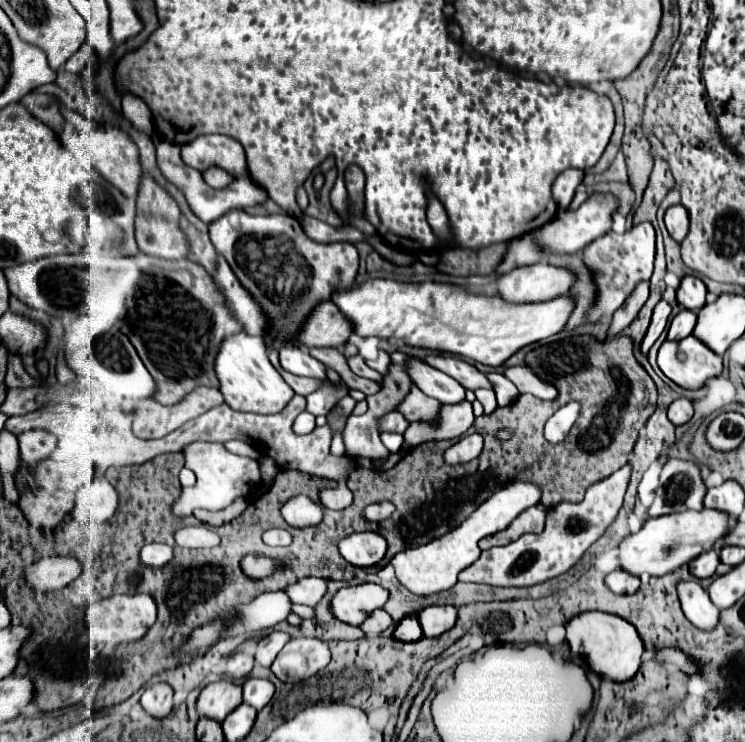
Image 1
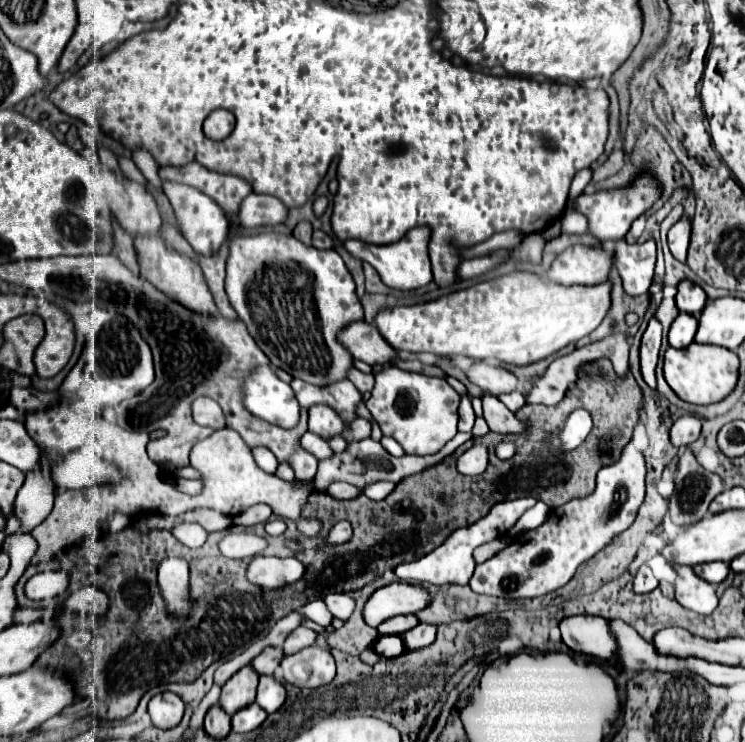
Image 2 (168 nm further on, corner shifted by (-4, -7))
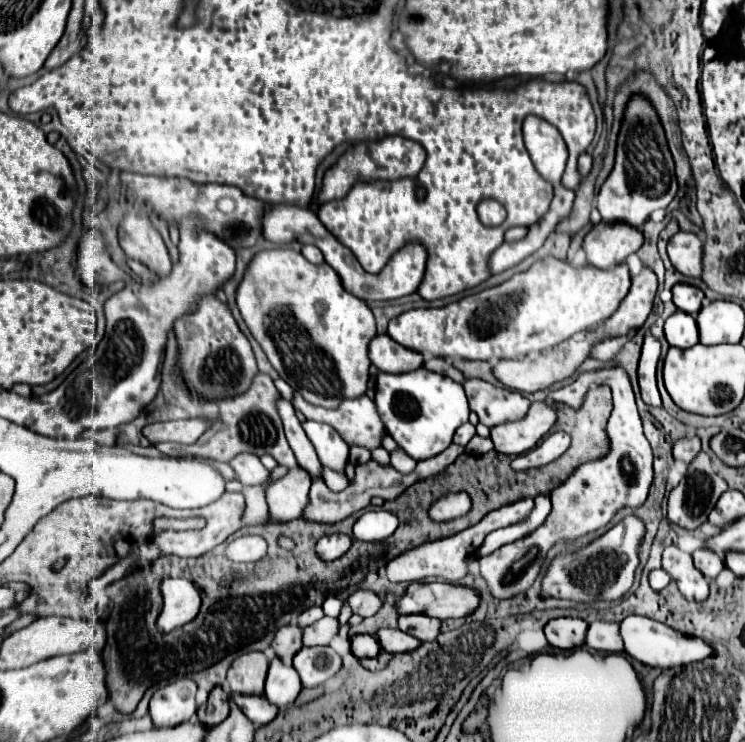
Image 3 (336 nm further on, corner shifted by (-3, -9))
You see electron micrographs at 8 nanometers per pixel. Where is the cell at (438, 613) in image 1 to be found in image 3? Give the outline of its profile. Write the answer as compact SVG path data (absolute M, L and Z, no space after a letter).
M380 628L376 632L376 640L378 640L378 644L380 644L382 650L392 652L392 654L414 650L414 648L420 646L418 640L410 638L408 634L404 634L402 630L396 630L396 628Z

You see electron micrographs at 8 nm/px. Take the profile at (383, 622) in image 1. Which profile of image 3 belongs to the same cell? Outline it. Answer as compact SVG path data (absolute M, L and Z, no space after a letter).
M406 614L406 616L400 616L398 626L402 632L418 638L420 642L430 642L430 640L436 640L436 636L440 634L442 620L430 618L426 614Z

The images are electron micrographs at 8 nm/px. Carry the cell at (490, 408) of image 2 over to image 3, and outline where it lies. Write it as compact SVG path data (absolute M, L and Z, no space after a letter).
M548 400L532 402L530 412L522 422L496 426L492 430L494 448L496 452L502 452L502 454L520 456L532 450L538 444L538 440L542 440L550 432L556 420L558 420L558 410L554 402L548 402Z

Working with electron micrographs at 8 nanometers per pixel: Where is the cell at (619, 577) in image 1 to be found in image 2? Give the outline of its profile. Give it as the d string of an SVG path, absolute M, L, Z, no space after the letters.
M641 566L641 568L637 570L635 578L633 578L633 592L637 592L637 594L647 594L647 592L655 590L657 584L659 584L659 582L657 582L657 578L653 576L651 568L649 568L649 566Z

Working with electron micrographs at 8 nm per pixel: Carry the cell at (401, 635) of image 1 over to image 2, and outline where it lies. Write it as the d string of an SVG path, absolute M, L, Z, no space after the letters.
M381 636L379 642L373 644L373 648L377 650L377 654L385 656L385 658L397 658L405 652L405 642L401 636Z

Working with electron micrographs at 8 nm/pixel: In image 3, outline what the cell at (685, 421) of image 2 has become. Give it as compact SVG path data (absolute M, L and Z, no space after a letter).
M684 438L684 440L678 440L674 444L674 458L682 460L684 464L690 464L698 452L700 452L700 440L698 438L692 438L692 440Z

